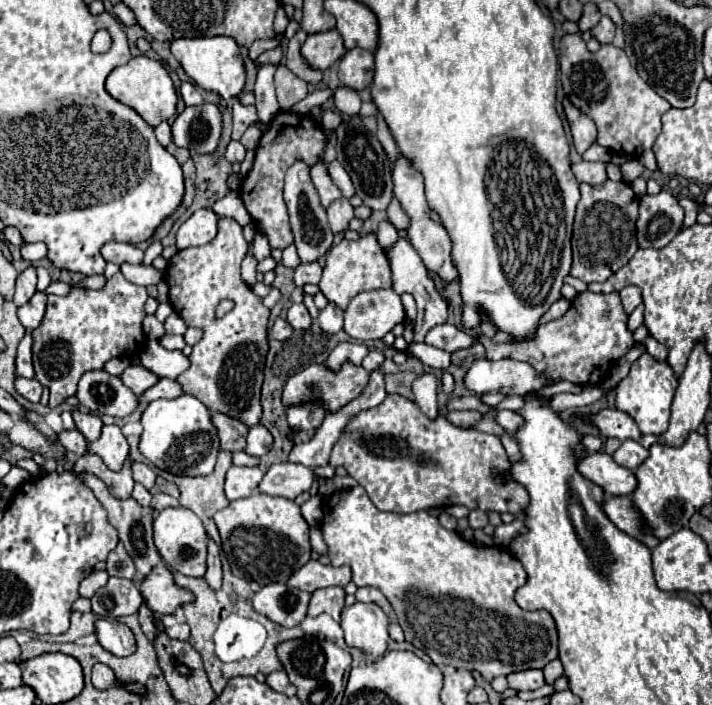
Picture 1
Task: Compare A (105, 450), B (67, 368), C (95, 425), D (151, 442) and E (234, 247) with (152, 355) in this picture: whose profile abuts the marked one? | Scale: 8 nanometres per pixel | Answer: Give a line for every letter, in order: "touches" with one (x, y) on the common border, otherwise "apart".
A: apart
B: touches (143, 348)
C: apart
D: apart
E: touches (185, 370)

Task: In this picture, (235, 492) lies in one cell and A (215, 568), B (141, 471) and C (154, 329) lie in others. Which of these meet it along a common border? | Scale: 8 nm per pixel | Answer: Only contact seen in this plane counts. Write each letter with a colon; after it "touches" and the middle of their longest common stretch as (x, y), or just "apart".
A: apart
B: apart
C: apart

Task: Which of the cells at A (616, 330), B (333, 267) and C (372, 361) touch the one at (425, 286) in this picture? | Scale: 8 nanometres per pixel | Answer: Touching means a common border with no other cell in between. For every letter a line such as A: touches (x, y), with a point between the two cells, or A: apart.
A: touches (433, 327)
B: touches (389, 268)
C: apart

